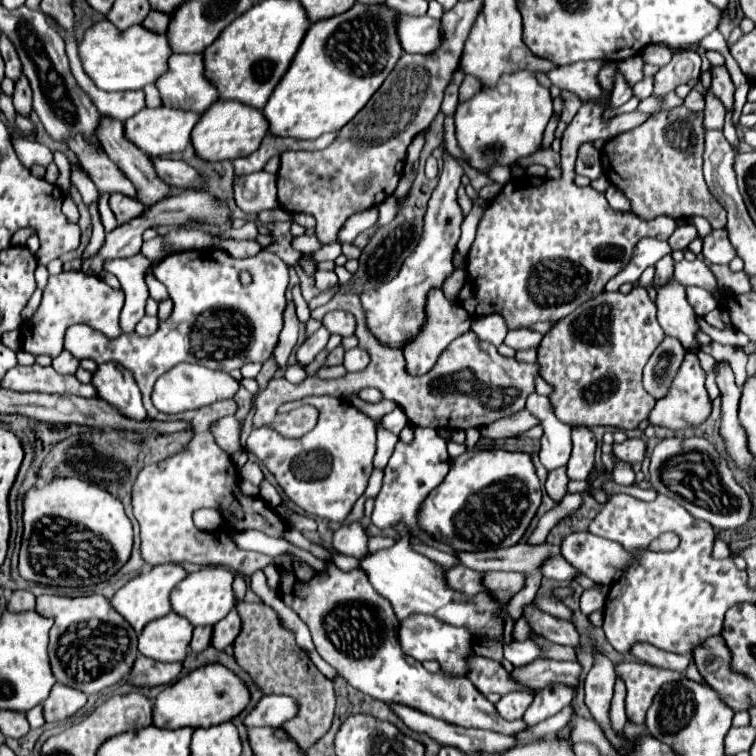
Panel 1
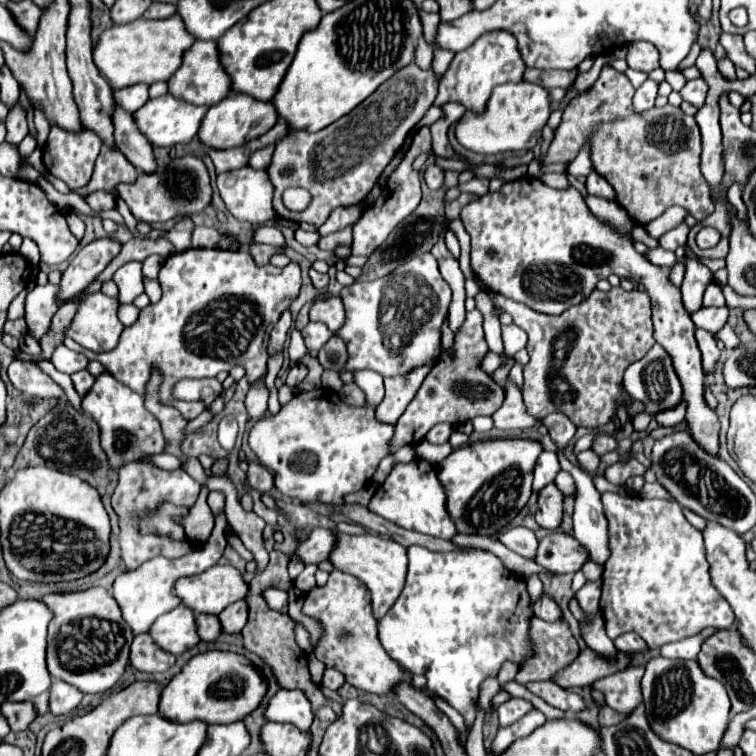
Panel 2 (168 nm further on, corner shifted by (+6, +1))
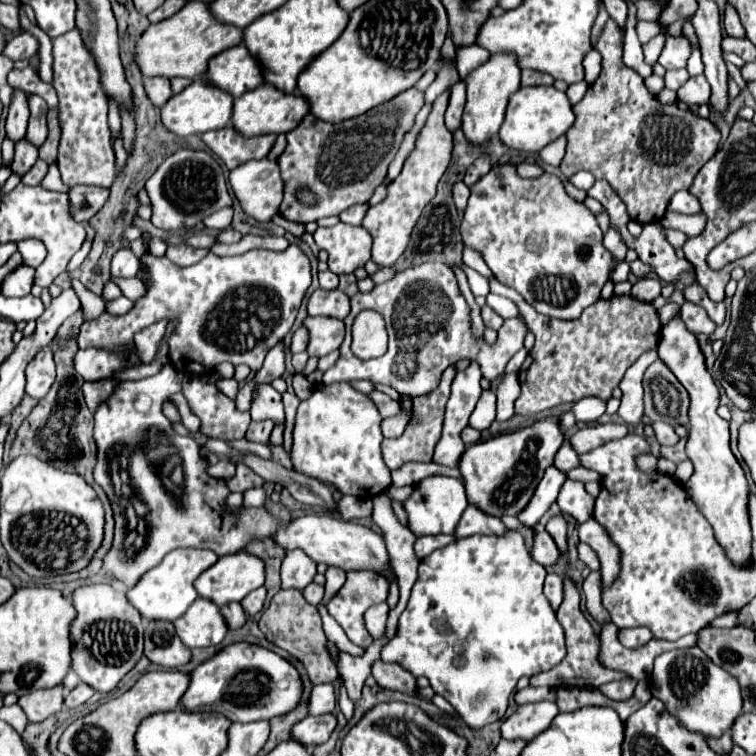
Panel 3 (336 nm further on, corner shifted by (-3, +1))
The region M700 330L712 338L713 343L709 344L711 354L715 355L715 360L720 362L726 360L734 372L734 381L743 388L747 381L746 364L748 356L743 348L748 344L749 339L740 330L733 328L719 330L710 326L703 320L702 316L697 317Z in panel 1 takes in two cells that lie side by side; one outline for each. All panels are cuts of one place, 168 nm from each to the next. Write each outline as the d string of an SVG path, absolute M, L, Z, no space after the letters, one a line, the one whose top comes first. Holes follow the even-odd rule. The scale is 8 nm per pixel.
M698 316L697 320L700 330L708 334L708 336L710 336L715 342L722 343L723 345L732 344L739 348L744 348L749 342L748 337L746 337L743 332L740 332L740 330L733 328L719 330L710 326L706 321L703 320L702 316Z
M713 342L709 344L711 354L715 355L715 360L720 362L726 360L731 366L732 372L734 372L734 381L743 388L747 381L746 364L748 356L743 351L743 348L739 348L734 345L723 345L722 343Z

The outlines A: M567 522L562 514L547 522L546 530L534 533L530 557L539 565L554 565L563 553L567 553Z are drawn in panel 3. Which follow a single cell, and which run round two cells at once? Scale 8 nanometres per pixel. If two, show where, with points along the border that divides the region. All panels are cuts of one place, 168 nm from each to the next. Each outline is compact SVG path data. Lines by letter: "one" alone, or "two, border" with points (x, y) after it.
A: two, border (546, 530), (554, 542), (561, 554)

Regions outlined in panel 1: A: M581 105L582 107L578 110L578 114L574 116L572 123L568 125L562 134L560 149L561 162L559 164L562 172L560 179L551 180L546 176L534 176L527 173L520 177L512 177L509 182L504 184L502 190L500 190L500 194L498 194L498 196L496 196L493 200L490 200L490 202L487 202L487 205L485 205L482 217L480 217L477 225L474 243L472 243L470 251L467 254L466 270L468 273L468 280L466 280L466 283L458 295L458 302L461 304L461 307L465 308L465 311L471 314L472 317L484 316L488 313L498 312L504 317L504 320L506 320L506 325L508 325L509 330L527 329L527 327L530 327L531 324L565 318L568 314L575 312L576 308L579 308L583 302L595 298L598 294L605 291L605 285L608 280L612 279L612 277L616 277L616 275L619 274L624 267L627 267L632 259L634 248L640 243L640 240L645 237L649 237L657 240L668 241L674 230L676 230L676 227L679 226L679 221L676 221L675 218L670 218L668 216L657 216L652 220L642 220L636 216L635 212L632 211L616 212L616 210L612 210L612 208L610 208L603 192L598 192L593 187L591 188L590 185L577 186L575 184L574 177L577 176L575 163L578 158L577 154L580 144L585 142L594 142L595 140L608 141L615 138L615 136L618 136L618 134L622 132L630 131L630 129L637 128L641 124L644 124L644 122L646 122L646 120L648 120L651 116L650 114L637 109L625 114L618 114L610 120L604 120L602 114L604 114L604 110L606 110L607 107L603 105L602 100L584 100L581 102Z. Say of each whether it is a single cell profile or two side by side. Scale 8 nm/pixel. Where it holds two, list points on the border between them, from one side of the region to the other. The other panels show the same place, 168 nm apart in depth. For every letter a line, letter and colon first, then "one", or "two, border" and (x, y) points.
A: one

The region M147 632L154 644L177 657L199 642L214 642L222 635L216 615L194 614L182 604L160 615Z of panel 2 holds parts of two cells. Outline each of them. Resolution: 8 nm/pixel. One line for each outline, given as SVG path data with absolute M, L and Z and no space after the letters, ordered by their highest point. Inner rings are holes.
M182 604L169 613L160 615L147 632L154 644L177 657L200 642L195 614Z
M195 614L200 642L214 642L222 635L220 620L216 615Z

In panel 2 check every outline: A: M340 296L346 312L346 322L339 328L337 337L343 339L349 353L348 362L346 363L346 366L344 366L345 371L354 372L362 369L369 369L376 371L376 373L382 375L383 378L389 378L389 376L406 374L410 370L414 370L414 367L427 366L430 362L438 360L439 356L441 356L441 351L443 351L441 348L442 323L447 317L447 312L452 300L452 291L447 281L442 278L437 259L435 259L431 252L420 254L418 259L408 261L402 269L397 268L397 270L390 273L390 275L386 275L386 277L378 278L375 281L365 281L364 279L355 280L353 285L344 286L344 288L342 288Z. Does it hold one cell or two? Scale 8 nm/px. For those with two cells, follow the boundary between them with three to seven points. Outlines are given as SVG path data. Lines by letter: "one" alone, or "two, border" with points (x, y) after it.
A: one

